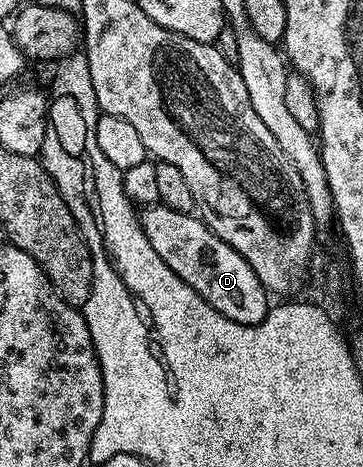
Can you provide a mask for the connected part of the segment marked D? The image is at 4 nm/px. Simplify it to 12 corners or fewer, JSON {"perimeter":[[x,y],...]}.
{"perimeter":[[140,212],[154,252],[217,313],[267,316],[257,273],[202,218]]}

